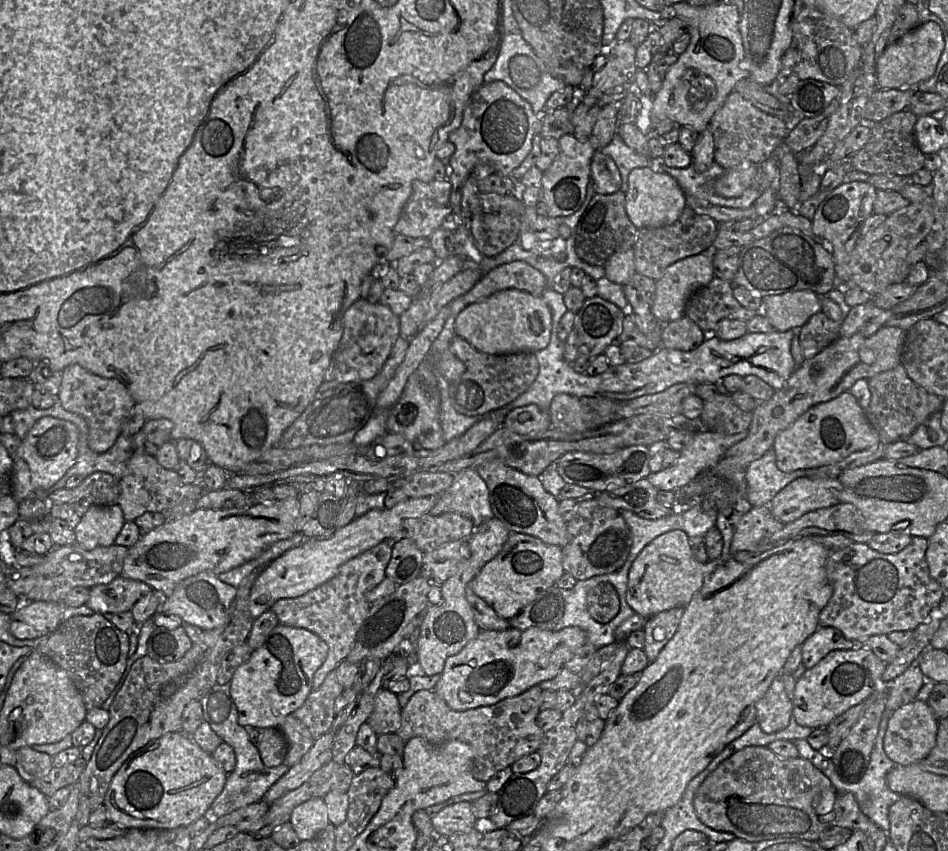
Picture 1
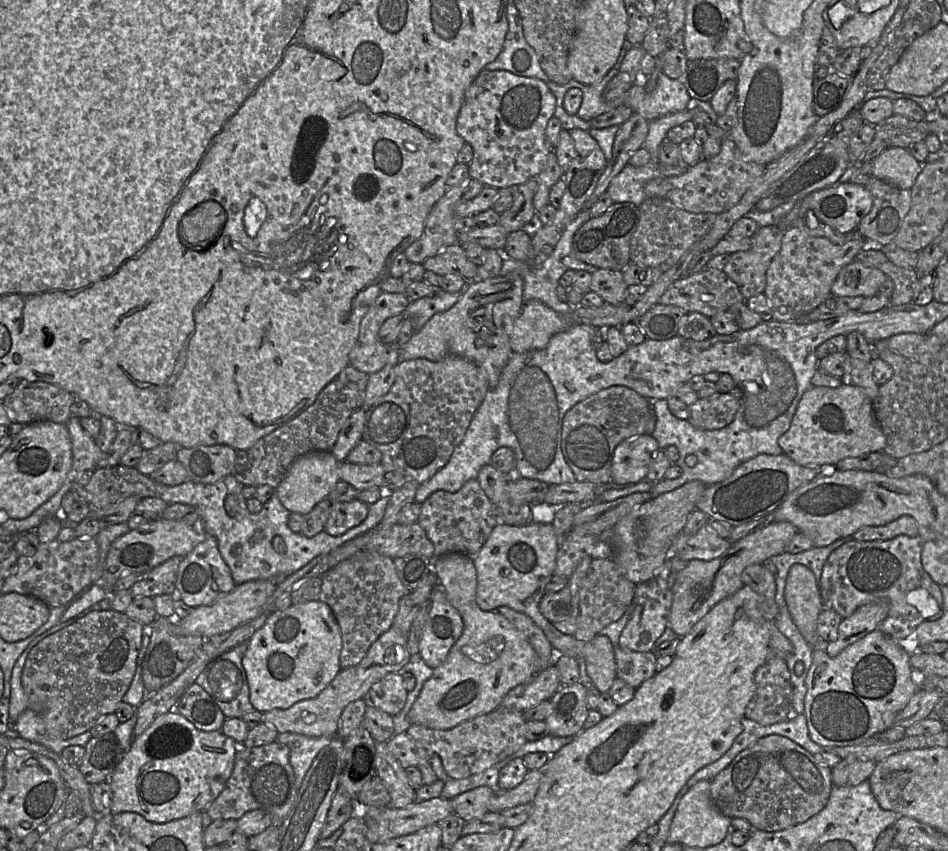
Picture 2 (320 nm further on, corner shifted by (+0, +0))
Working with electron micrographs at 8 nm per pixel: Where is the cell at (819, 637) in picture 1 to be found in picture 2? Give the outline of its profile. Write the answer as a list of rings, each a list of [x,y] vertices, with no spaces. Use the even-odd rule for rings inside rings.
[[[875,601],[861,606],[852,615],[844,618],[838,627],[838,638],[829,642],[826,652],[836,657],[841,651],[877,629],[887,617],[889,605],[885,601]]]

